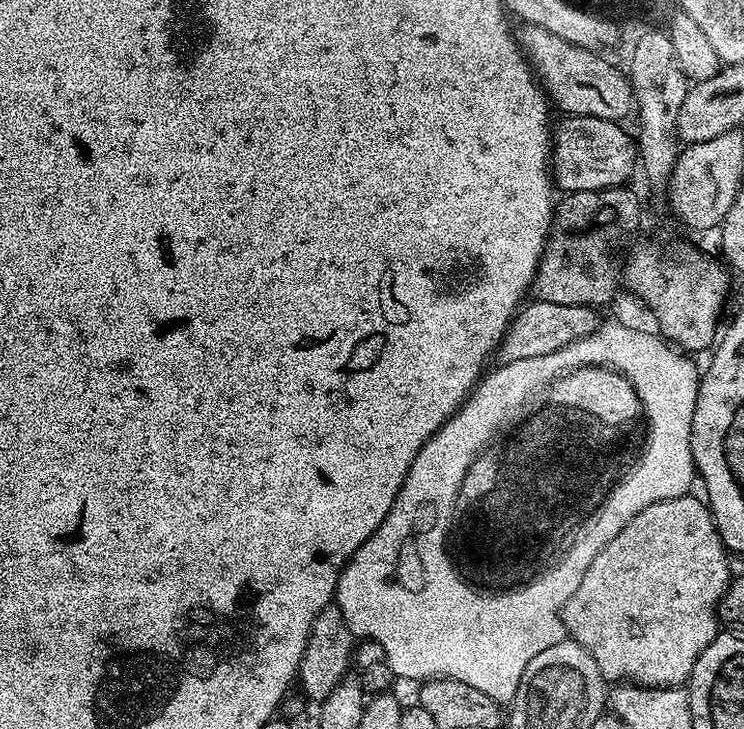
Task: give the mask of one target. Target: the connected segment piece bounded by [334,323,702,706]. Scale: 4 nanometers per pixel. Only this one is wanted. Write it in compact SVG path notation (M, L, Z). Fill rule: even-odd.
M601 323L595 332L567 343L550 354L515 359L514 362L497 365L494 371L491 369L473 388L456 415L424 443L410 466L394 506L378 530L374 530L374 534L370 534L370 538L358 546L358 550L340 571L334 603L342 610L342 618L346 618L346 626L350 626L353 637L367 637L380 643L393 677L401 676L404 680L423 682L438 676L449 676L452 680L466 682L466 686L474 686L474 690L482 690L482 694L494 698L501 706L511 705L522 678L522 670L526 670L530 658L538 658L542 650L550 650L550 646L565 640L562 613L566 602L570 594L578 590L582 574L590 570L590 562L594 562L594 558L606 550L606 542L611 542L637 514L646 510L646 506L654 506L654 502L666 502L670 498L682 498L691 493L692 480L698 473L692 460L690 434L702 375L701 369L696 369L692 360L695 359L681 354L659 335L635 332L624 324ZM591 367L614 368L623 372L632 383L640 399L643 419L648 419L648 445L645 448L643 445L632 467L620 477L591 519L580 528L579 538L570 547L567 559L564 559L564 568L556 568L552 576L544 576L540 584L532 584L532 588L528 588L528 592L520 592L520 596L505 596L502 590L477 590L458 571L445 540L442 540L442 532L438 528L437 498L455 499L459 495L468 468L480 452L491 445L498 434L520 422L518 420L532 390L543 391L553 380L567 372Z

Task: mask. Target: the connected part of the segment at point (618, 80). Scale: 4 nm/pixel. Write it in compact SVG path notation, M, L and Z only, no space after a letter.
M529 24L521 27L518 32L518 43L532 66L533 73L540 81L545 93L550 97L551 103L561 108L561 113L569 116L589 116L590 118L606 118L617 122L627 121L627 116L634 112L634 97L632 85L629 84L627 75L620 72L608 60L603 60L603 55L586 50L582 46L574 46L566 42L550 30L539 28L538 25Z

